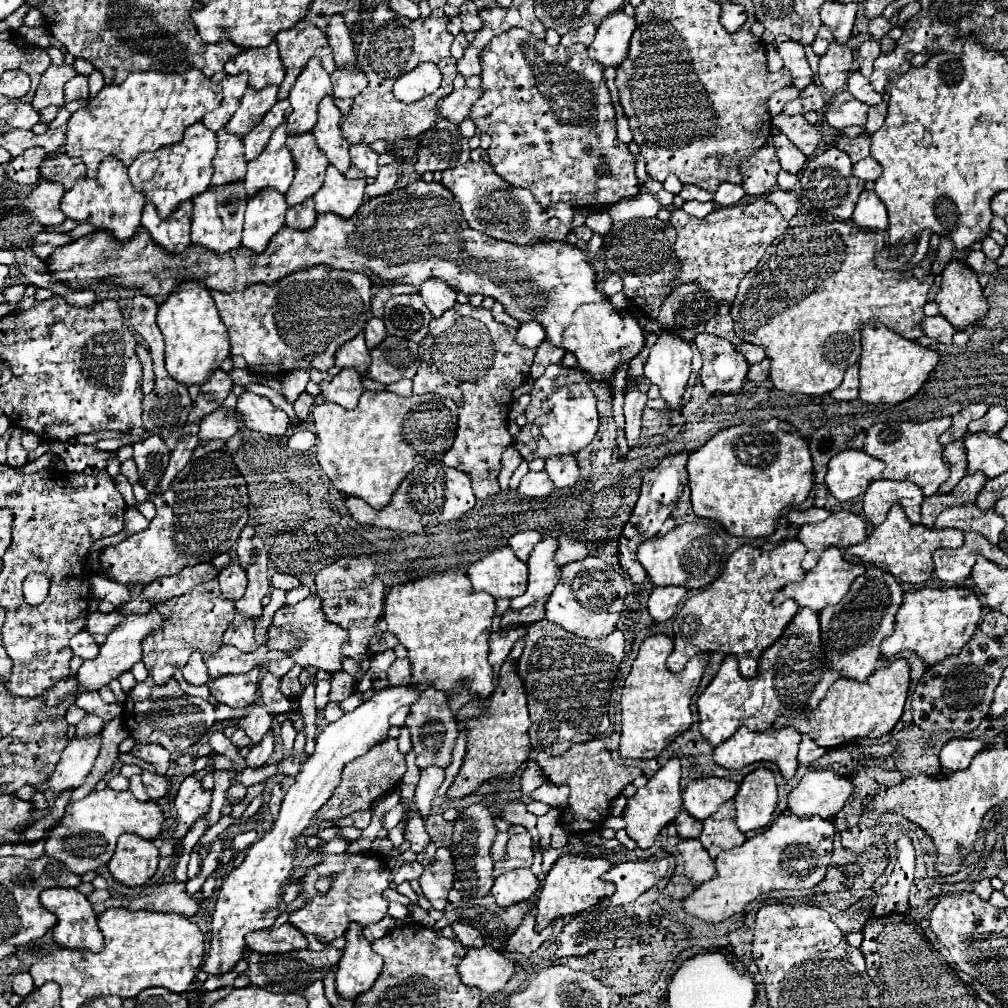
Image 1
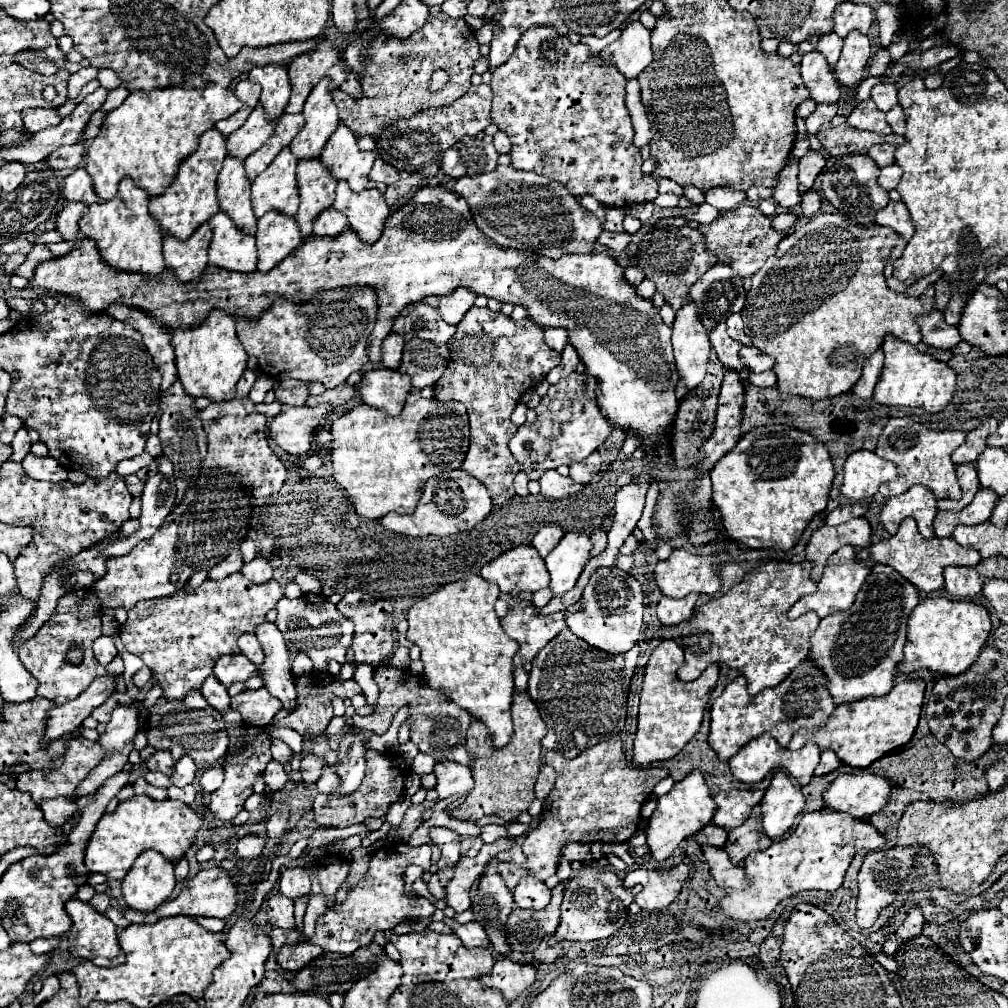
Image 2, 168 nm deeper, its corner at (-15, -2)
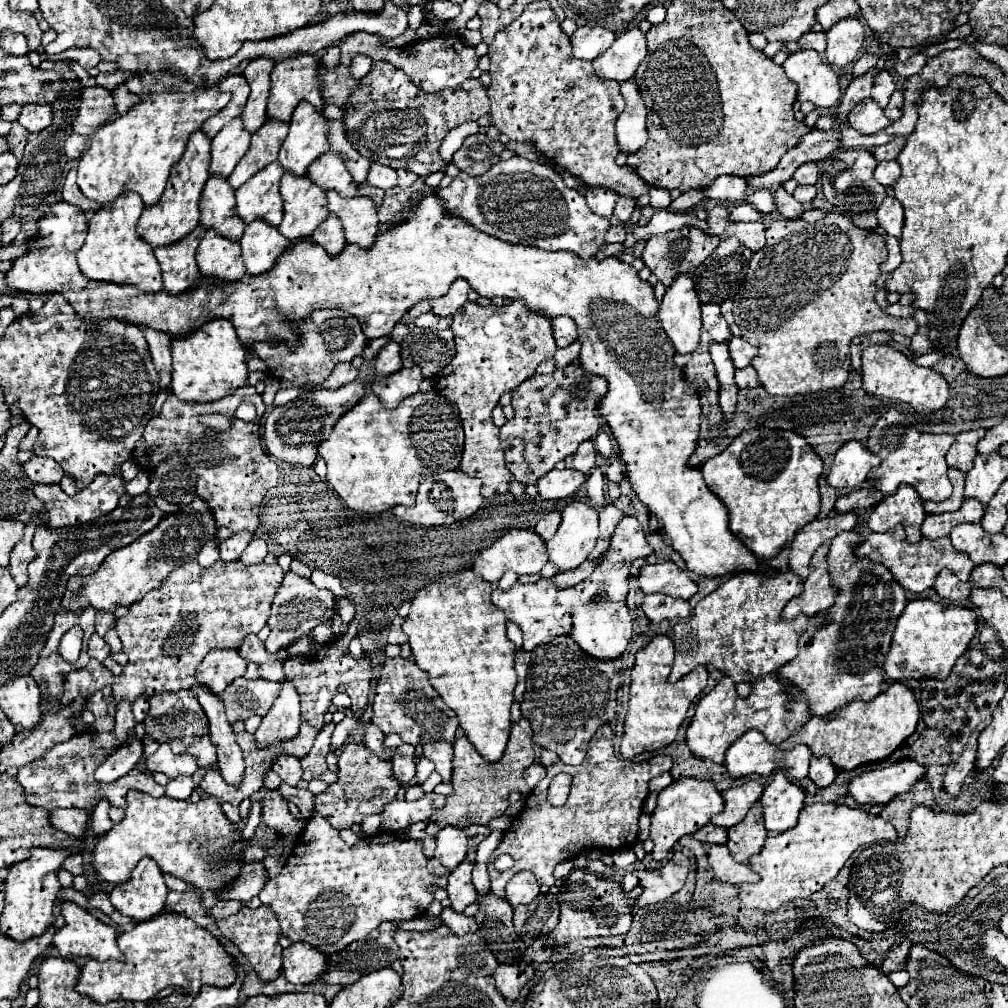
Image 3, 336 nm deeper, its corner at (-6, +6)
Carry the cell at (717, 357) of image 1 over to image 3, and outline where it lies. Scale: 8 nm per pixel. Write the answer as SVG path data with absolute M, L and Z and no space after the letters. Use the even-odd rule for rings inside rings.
M705 303L701 307L701 311L703 311L703 327L709 331L713 341L717 341L717 343L729 341L731 339L731 331L729 331L727 321L723 319L723 315L719 311L719 305Z

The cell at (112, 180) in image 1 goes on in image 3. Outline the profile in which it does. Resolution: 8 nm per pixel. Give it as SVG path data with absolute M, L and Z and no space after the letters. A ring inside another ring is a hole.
M123 193L115 203L101 207L89 221L85 245L79 249L77 259L83 277L91 281L107 281L117 285L135 285L145 293L163 291L161 267L153 255L153 247L137 237L135 227L143 211L143 201L137 193Z

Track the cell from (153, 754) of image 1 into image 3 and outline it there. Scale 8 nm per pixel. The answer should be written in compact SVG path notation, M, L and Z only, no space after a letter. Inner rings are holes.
M159 745L159 749L147 757L145 765L151 773L165 773L169 779L175 779L177 775L193 775L197 771L195 757L187 753L175 755L167 745Z

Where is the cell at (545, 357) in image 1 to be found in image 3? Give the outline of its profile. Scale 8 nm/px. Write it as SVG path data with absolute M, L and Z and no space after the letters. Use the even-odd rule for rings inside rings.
M575 341L571 343L569 347L563 347L563 349L557 349L555 353L555 361L557 361L557 369L565 369L567 365L571 365L577 357L579 357L579 351L581 351L581 343Z

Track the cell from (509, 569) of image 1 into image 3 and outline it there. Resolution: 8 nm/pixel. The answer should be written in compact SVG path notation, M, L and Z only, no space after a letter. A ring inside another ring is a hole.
M513 529L499 537L493 545L483 549L473 563L473 573L489 583L495 583L503 577L505 571L515 571L517 575L533 575L539 573L541 567L547 563L547 547L545 541L533 529Z

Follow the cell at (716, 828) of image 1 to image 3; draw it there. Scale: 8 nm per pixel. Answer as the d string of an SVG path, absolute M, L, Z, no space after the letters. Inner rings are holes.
M757 801L749 809L747 817L739 825L733 825L729 829L727 847L731 849L731 855L737 863L747 863L749 857L757 855L763 849L765 839L767 839L767 829L763 825L763 809L761 803Z

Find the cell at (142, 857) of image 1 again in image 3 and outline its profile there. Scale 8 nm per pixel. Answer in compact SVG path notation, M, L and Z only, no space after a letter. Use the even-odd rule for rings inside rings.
M147 857L139 861L131 881L113 887L109 897L121 915L127 915L135 923L141 923L163 911L167 893L169 889L163 881L161 869Z

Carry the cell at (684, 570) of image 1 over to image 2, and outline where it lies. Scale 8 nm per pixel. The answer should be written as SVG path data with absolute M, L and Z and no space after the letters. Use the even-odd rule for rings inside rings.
M674 549L672 555L666 561L656 563L654 575L656 575L656 583L658 583L660 591L662 591L662 595L680 599L680 597L684 597L684 595L688 595L692 591L708 593L708 595L720 591L720 587L722 587L720 569L722 569L722 563L718 563L716 555L702 557L702 555L692 555L686 549Z

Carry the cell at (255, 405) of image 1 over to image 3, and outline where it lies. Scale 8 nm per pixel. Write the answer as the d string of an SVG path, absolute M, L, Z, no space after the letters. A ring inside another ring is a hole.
M355 379L339 389L303 391L303 395L299 395L293 403L287 403L283 407L273 407L273 411L265 419L265 435L263 435L269 455L293 467L305 467L305 469L313 467L317 459L317 447L331 435L339 417L345 415L351 407L355 407L363 395L365 395L365 381Z

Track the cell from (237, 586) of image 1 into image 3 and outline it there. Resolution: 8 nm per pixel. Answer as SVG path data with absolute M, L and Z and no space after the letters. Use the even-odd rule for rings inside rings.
M253 539L253 541L247 545L247 549L243 551L241 561L243 561L245 565L255 565L255 563L263 563L265 555L267 555L267 543L265 543L263 539Z

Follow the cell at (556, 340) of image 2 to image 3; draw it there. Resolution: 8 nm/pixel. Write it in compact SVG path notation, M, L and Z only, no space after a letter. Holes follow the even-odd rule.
M555 317L553 319L553 333L559 347L567 347L577 339L577 325L571 317Z

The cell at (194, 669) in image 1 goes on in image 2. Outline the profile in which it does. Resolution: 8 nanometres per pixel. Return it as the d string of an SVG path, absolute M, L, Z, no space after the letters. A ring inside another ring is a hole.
M210 675L210 677L202 683L200 691L202 691L202 695L208 699L208 703L210 703L214 709L218 709L220 713L224 713L224 711L228 709L228 705L230 705L230 695L228 695L226 687L220 685L220 681L218 681L214 675Z

